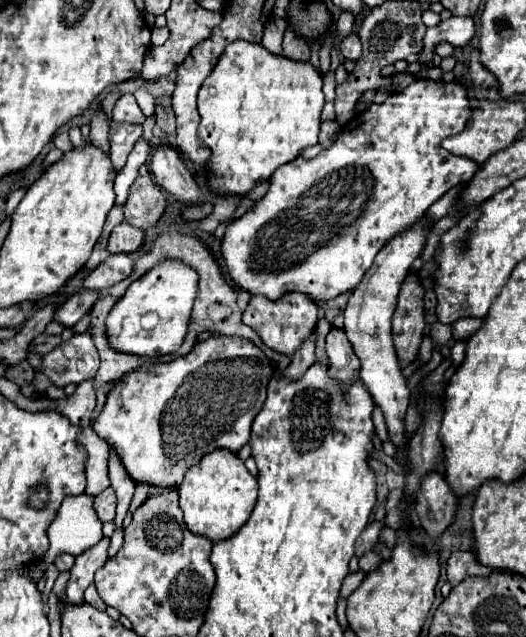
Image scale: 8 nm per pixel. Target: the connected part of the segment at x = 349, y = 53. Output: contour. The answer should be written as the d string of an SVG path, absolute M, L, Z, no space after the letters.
M348 35L346 39L342 39L340 53L342 53L344 59L358 61L360 55L362 55L362 47L360 47L360 41L358 41L358 35Z

